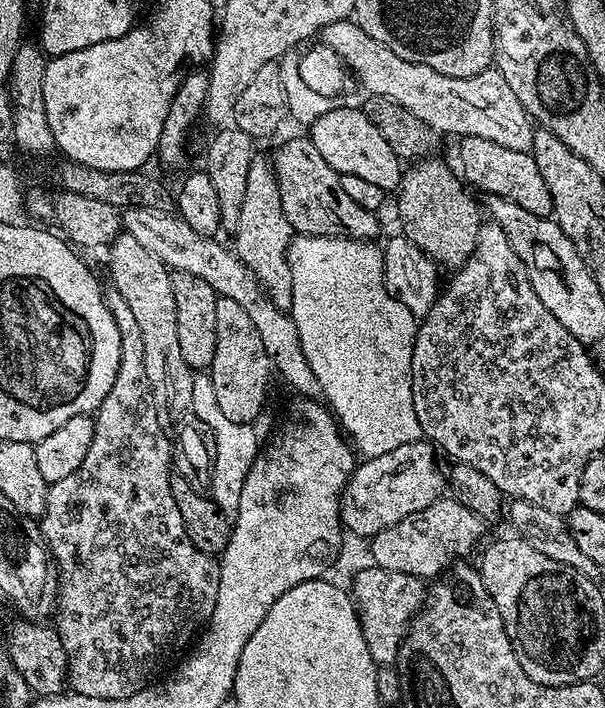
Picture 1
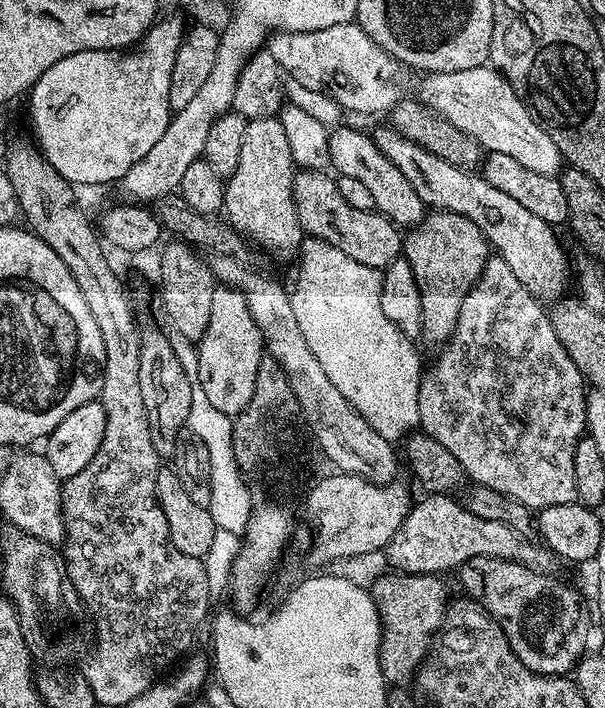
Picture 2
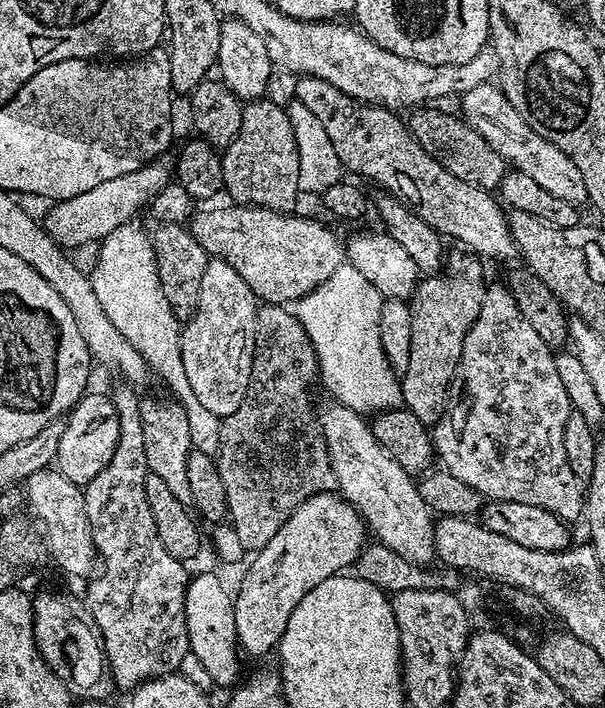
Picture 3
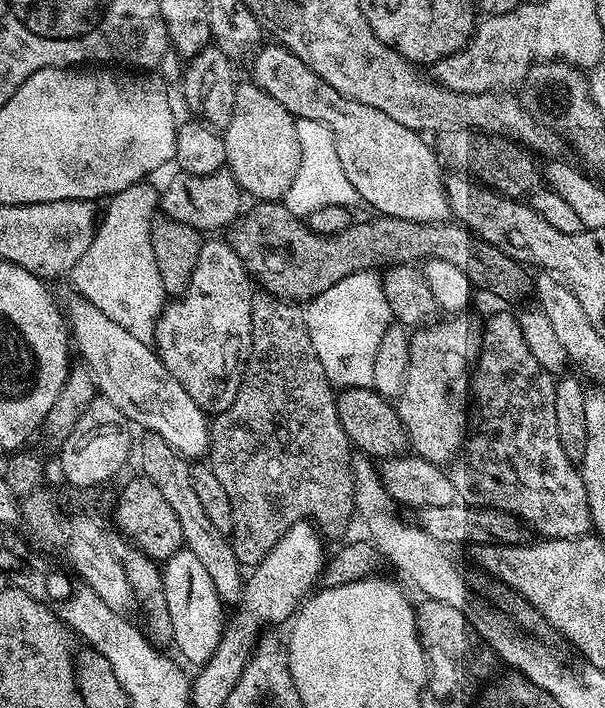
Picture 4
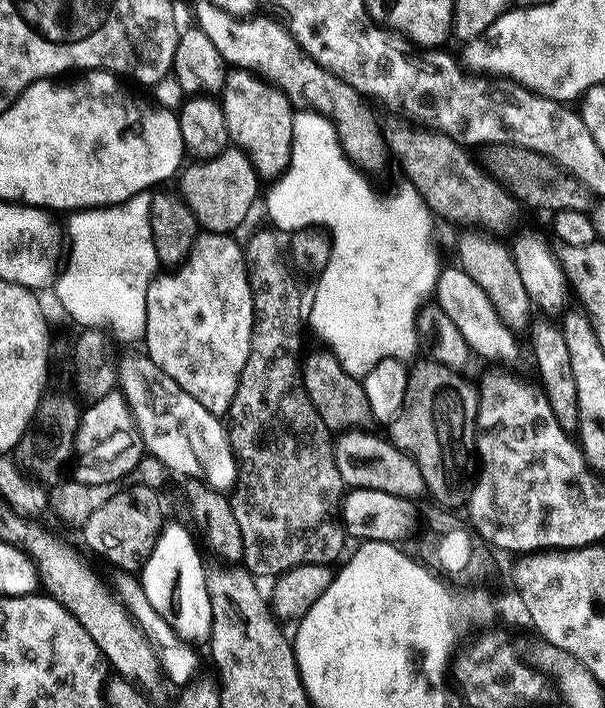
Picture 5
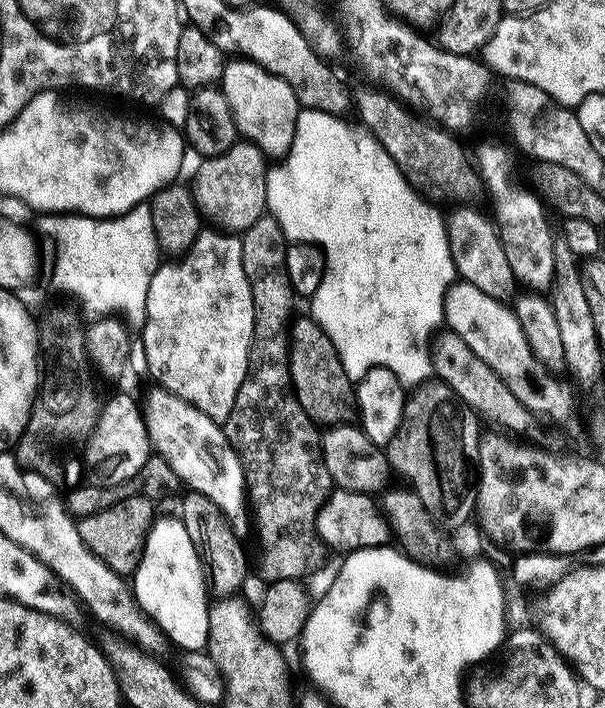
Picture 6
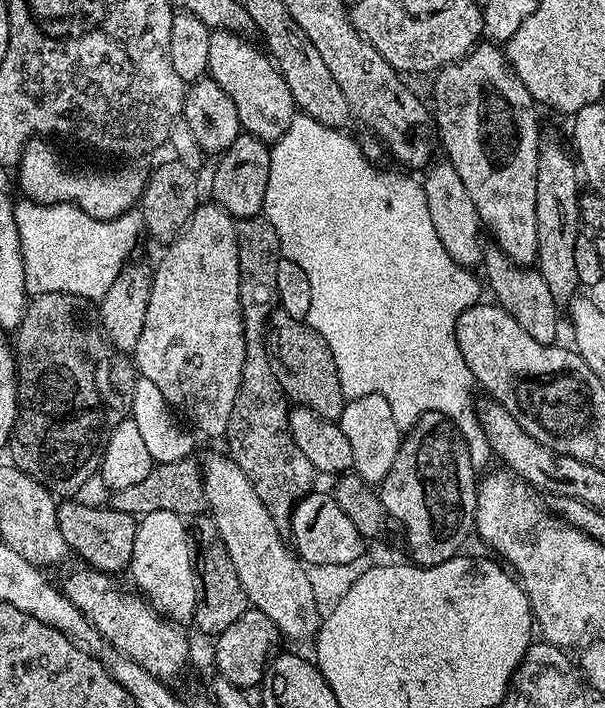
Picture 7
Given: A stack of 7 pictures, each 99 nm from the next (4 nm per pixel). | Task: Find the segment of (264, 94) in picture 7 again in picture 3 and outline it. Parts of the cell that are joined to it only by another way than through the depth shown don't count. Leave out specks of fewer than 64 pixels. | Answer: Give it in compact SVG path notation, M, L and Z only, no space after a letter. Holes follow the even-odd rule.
M261 98L243 105L242 126L234 142L230 142L230 146L222 152L223 191L229 192L237 205L288 214L295 209L292 207L296 204L296 195L302 192L298 142L287 111L268 99Z

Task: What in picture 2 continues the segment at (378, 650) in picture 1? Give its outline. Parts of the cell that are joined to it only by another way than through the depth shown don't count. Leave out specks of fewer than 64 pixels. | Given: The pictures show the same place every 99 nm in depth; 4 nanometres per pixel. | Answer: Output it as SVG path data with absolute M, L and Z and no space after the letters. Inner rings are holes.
M385 574L378 577L370 589L382 625L380 665L389 685L408 686L413 683L418 669L429 655L438 633L445 627L443 624L444 615L448 612L448 592L440 581L443 579L436 574L392 575L396 576Z

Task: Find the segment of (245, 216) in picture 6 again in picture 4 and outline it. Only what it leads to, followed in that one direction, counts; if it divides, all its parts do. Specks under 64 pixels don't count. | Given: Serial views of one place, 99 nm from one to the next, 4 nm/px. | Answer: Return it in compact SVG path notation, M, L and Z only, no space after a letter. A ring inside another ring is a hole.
M178 170L174 174L160 192L159 207L168 219L183 222L204 234L208 230L227 229L236 222L244 196L231 172L221 170L212 175L190 175Z

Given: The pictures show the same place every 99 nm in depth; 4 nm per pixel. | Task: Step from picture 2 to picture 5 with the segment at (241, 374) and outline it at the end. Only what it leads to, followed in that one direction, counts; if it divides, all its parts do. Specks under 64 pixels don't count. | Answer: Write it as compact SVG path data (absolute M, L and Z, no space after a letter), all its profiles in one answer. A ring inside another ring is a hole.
M201 231L197 235L194 246L188 257L185 258L184 263L175 270L169 271L172 272L169 276L160 274L153 279L152 285L148 287L148 293L146 294L146 330L142 341L143 347L148 347L146 349L148 359L153 360L170 378L174 378L174 382L178 382L178 386L182 386L182 390L186 390L186 394L190 394L190 398L198 398L201 409L207 415L209 412L212 416L220 417L227 413L230 402L238 390L238 382L242 370L246 366L246 358L250 354L250 342L252 341L252 291L248 281L248 267L244 264L244 249L241 241L238 242L235 238L236 236L232 234Z

